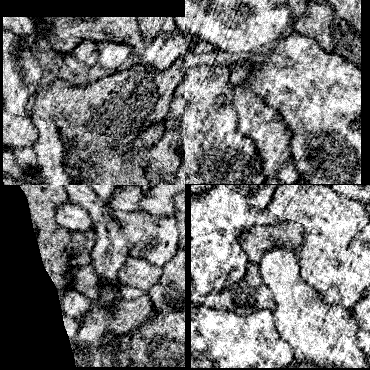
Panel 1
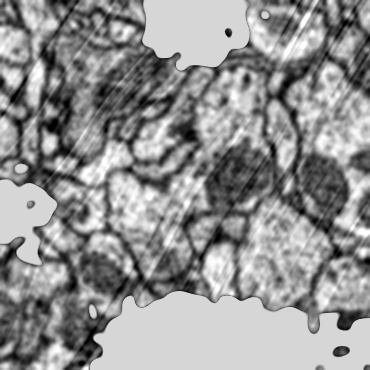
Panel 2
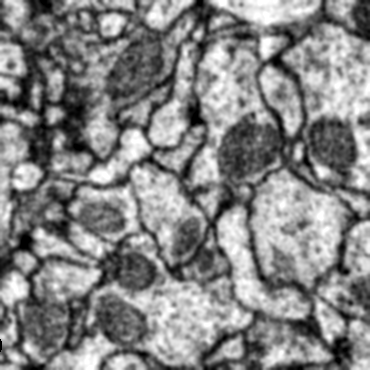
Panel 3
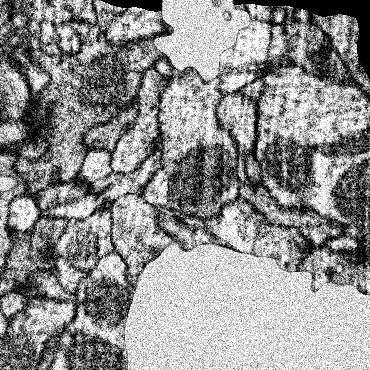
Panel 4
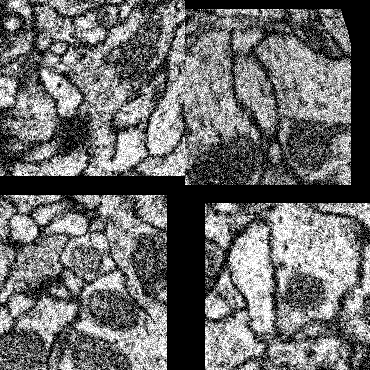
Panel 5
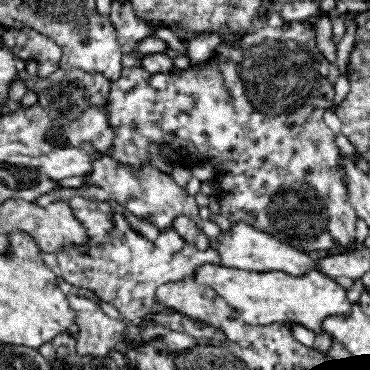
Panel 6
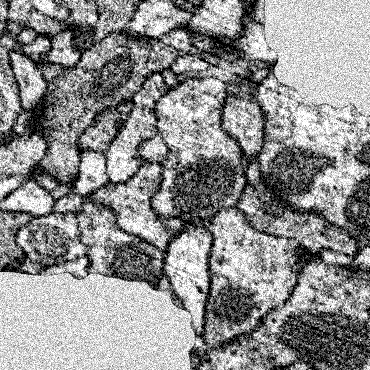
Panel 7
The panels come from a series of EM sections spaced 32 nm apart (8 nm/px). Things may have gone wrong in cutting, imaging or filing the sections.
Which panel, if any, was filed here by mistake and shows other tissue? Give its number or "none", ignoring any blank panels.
6

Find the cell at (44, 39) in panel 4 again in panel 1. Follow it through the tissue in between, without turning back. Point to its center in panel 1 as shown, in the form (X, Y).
(87, 50)

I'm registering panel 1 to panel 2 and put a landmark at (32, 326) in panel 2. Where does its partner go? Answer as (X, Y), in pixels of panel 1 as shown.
(113, 351)

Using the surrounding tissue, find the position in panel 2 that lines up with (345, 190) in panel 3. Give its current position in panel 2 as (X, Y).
(330, 222)

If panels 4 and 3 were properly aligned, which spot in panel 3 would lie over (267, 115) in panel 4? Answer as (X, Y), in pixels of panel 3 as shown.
(311, 88)

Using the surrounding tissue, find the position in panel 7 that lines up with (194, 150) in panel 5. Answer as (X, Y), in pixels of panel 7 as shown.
(172, 165)

